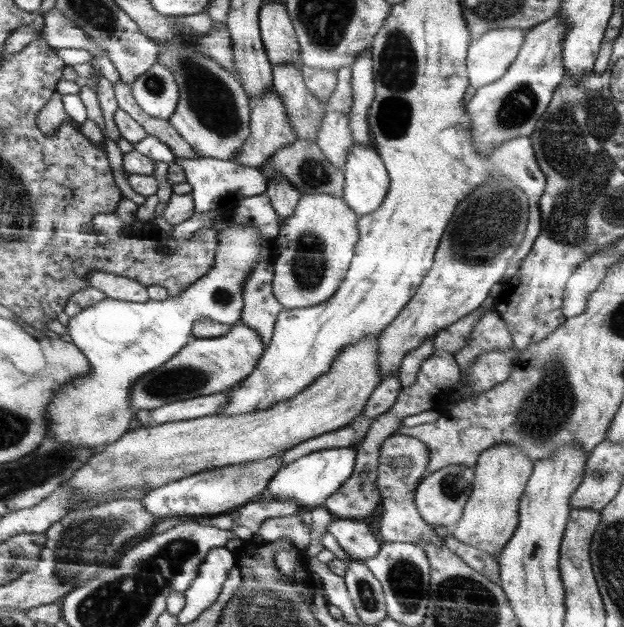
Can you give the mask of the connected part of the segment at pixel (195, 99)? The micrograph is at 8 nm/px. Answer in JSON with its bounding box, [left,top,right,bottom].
[157,46,250,160]

